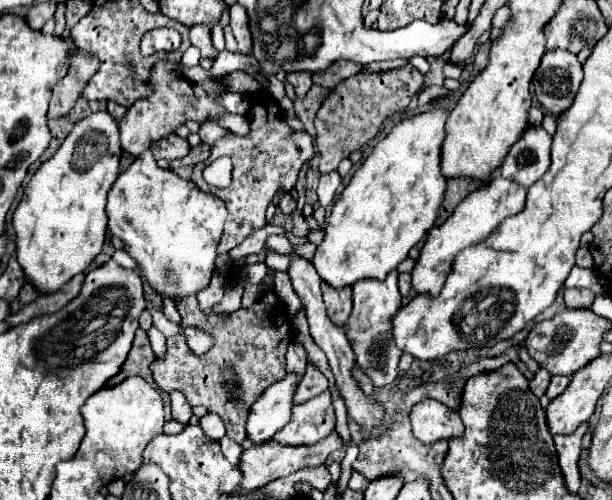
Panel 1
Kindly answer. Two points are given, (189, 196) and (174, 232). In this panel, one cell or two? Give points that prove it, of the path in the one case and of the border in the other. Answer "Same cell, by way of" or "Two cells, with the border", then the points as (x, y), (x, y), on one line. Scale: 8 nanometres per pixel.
Same cell, by way of (188, 215)

